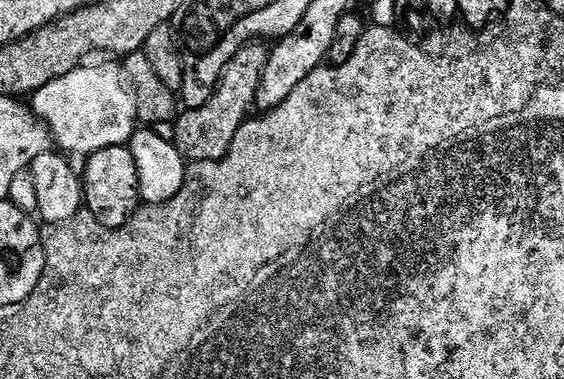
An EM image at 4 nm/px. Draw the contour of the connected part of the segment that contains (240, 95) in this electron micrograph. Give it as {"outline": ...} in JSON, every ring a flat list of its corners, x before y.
{"outline":[[245,50,234,54,234,58,220,75,219,91,232,92,232,104,223,94,213,96,210,103,201,108,189,108,181,111,174,121,176,133,171,133,170,139,176,148,184,155,185,161,220,160,230,150,230,142,234,142,234,134,249,119,256,100,256,91,268,61,268,52,252,52]]}

